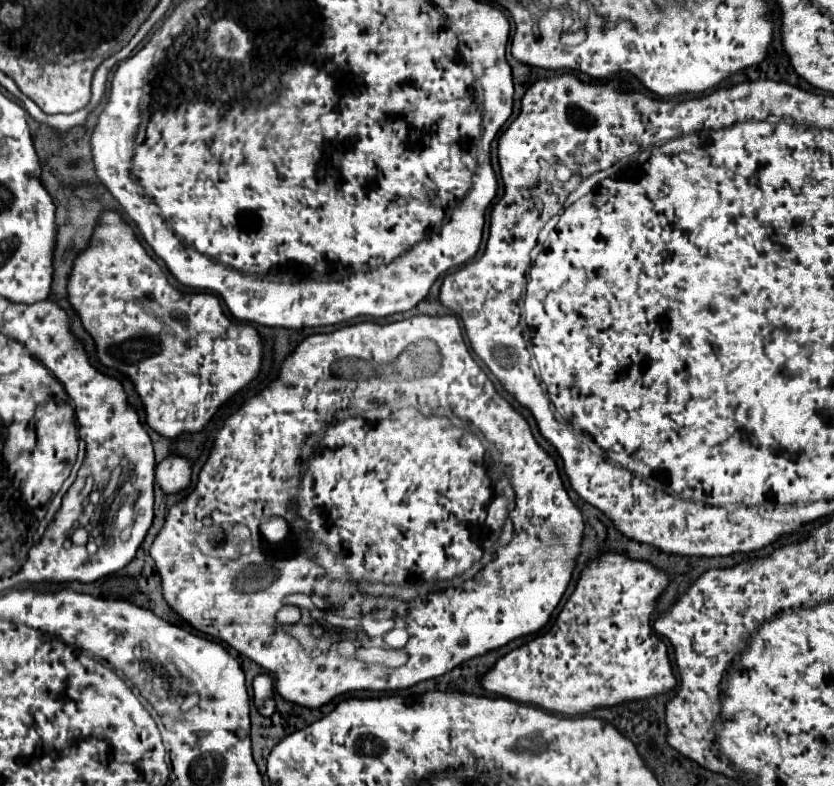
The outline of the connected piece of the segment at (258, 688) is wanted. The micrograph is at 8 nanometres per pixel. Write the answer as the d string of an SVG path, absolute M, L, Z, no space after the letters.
M257 675L253 681L253 703L263 717L271 717L275 711L273 681L269 675Z

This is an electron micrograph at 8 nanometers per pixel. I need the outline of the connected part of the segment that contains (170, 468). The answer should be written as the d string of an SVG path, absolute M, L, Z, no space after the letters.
M171 453L157 465L155 477L165 493L177 493L189 485L191 461L183 455Z

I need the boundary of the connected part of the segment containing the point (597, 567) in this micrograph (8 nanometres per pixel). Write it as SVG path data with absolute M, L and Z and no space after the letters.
M603 553L585 567L555 625L501 657L481 679L483 687L559 715L589 713L595 707L611 707L673 689L675 677L665 643L649 629L655 599L667 583L667 575L645 561Z

